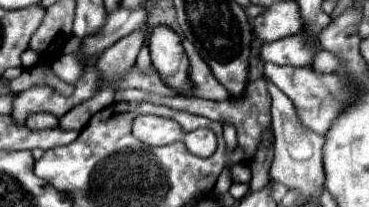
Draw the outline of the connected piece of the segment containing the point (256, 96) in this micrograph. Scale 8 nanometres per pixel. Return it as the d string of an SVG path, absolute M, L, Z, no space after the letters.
M265 79L249 81L247 87L245 87L245 93L241 97L231 97L227 101L209 101L209 99L201 99L201 97L183 97L183 95L165 97L165 95L155 95L151 91L139 91L139 89L119 89L117 95L115 95L115 101L153 101L153 103L169 105L173 109L189 111L193 115L207 117L211 121L231 123L237 129L237 139L239 139L239 147L245 153L245 163L249 163L253 159L253 155L259 147L261 135L271 127L271 95L267 91L267 81Z

